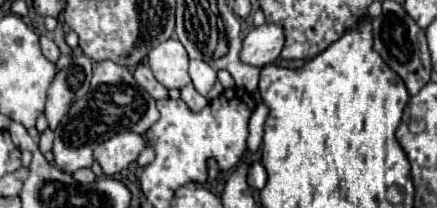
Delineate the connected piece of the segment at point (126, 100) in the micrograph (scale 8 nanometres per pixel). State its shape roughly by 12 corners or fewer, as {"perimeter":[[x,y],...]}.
{"perimeter":[[109,59],[69,109],[53,145],[65,173],[91,167],[93,149],[143,135],[155,99]]}

